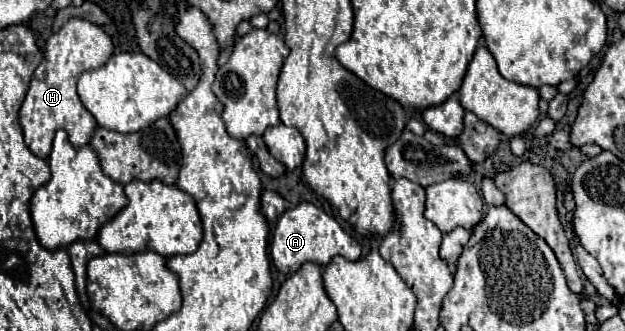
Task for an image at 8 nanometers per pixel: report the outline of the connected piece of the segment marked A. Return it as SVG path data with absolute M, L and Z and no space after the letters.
M301 201L297 207L287 209L279 217L273 229L273 237L271 237L271 261L279 273L291 275L307 261L317 263L317 265L327 265L335 255L341 255L349 261L357 261L361 257L361 247L323 209L315 207L313 203Z

